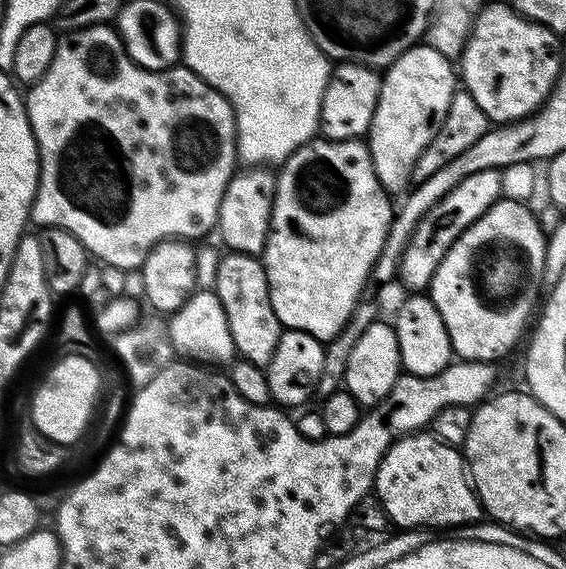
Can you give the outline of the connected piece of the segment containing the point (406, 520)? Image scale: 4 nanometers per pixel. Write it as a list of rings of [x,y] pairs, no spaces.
[[[430,432],[406,434],[388,448],[374,477],[373,493],[391,523],[405,530],[419,527],[466,526],[483,517],[482,503],[468,477],[464,454]]]

